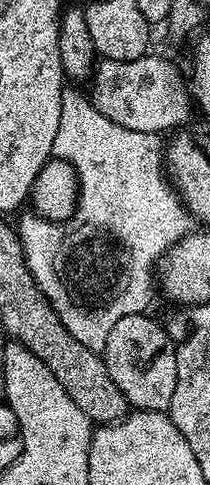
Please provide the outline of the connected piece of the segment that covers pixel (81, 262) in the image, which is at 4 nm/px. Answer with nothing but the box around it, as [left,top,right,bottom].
[17,85,193,352]

